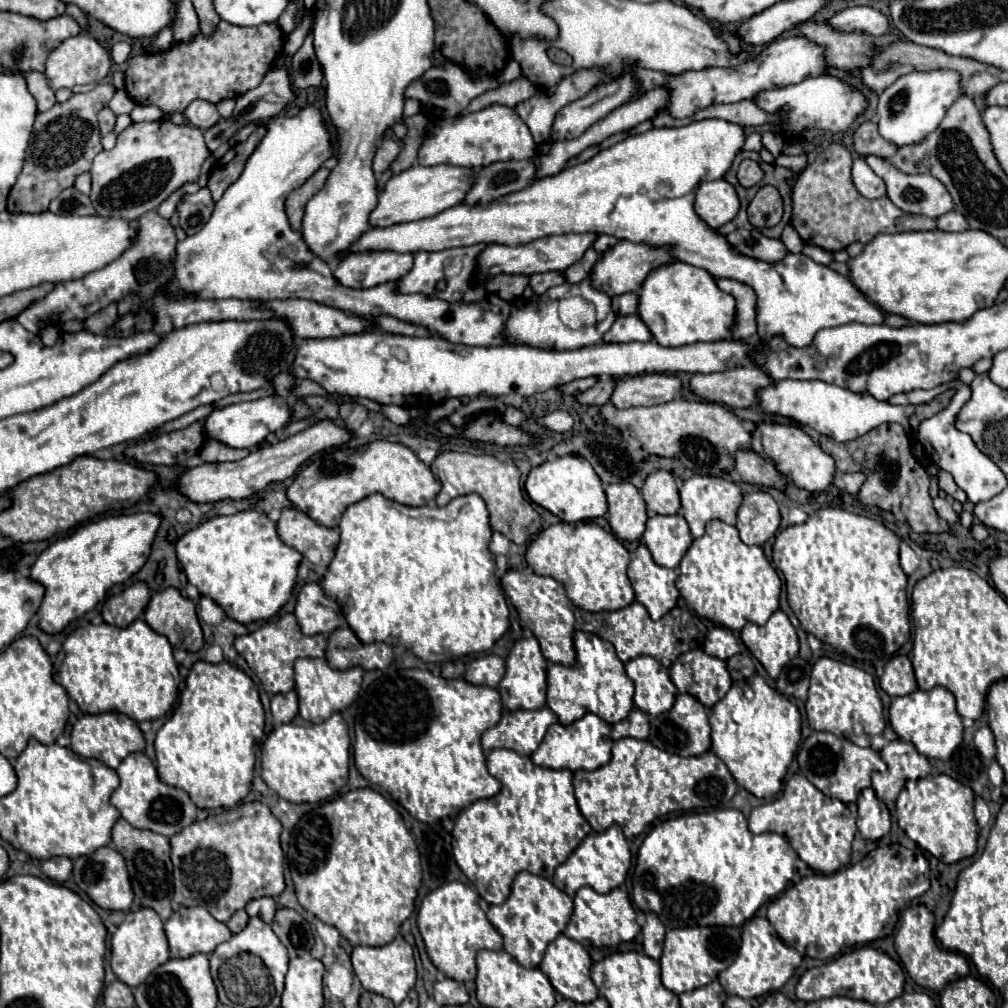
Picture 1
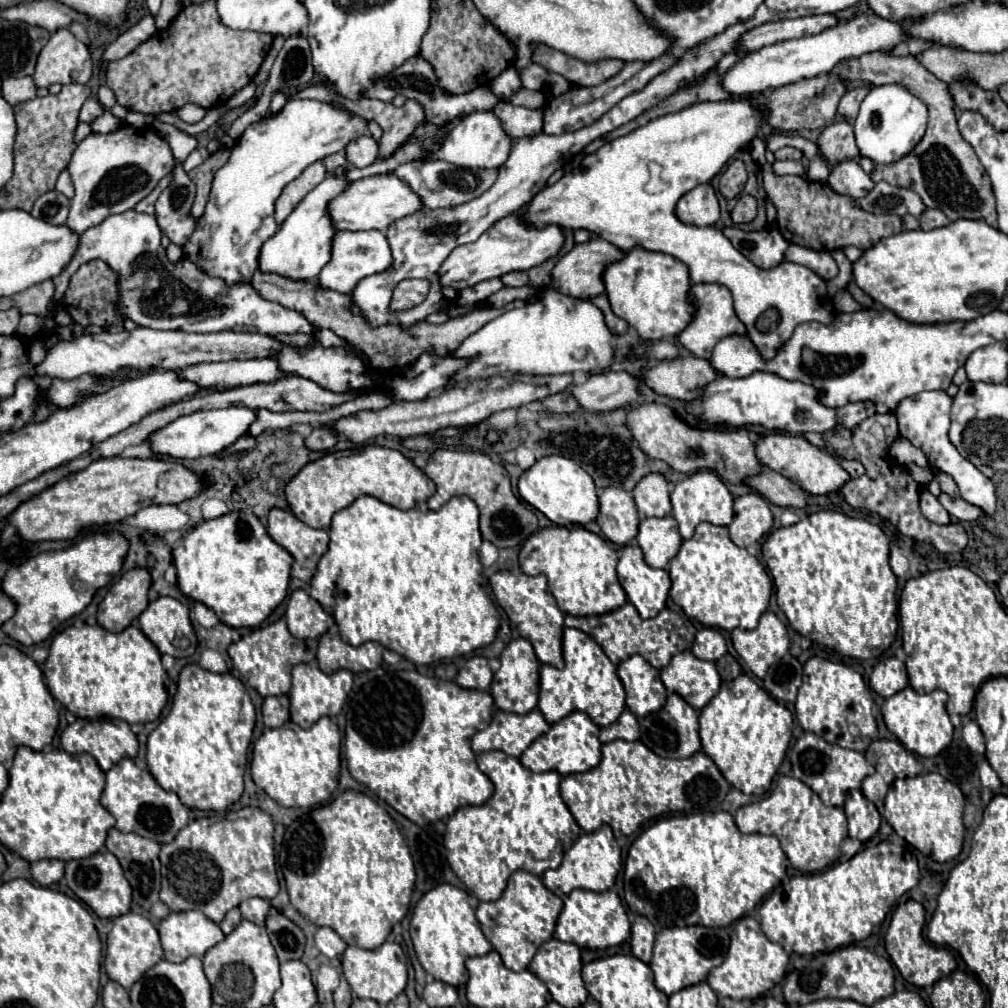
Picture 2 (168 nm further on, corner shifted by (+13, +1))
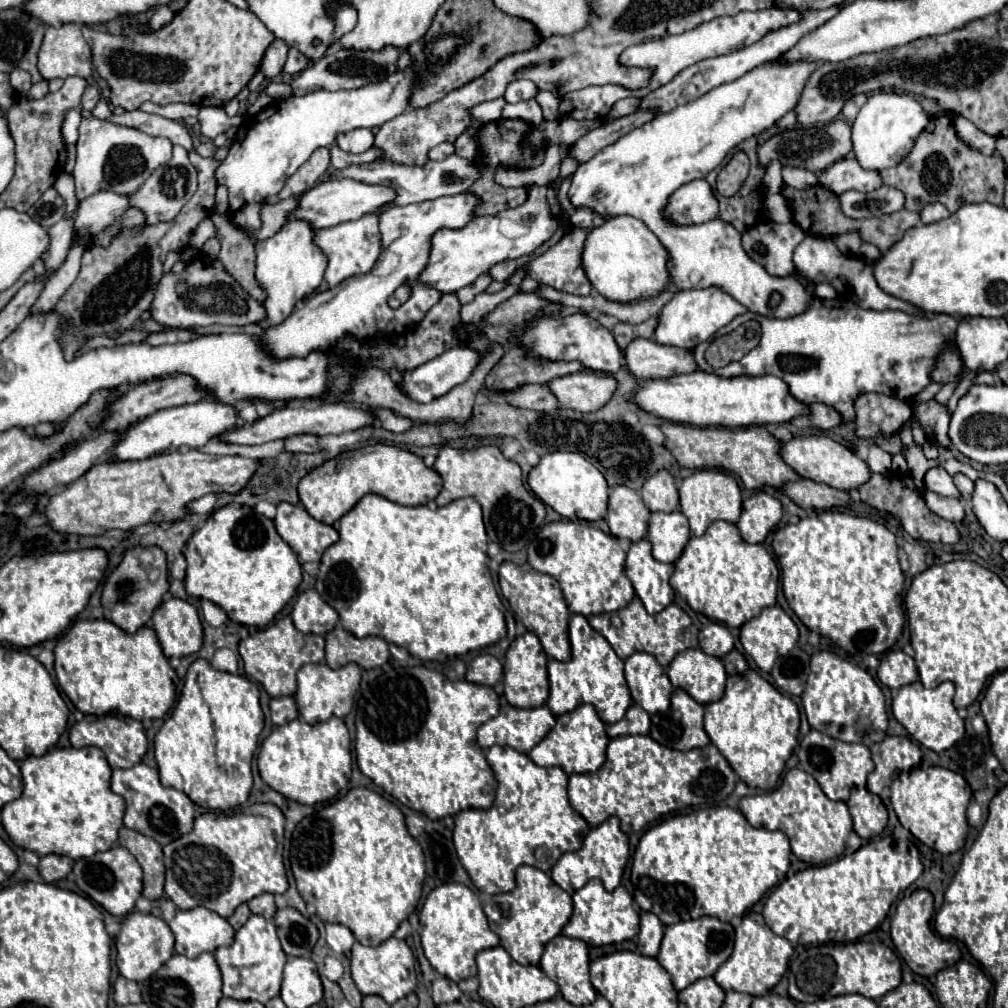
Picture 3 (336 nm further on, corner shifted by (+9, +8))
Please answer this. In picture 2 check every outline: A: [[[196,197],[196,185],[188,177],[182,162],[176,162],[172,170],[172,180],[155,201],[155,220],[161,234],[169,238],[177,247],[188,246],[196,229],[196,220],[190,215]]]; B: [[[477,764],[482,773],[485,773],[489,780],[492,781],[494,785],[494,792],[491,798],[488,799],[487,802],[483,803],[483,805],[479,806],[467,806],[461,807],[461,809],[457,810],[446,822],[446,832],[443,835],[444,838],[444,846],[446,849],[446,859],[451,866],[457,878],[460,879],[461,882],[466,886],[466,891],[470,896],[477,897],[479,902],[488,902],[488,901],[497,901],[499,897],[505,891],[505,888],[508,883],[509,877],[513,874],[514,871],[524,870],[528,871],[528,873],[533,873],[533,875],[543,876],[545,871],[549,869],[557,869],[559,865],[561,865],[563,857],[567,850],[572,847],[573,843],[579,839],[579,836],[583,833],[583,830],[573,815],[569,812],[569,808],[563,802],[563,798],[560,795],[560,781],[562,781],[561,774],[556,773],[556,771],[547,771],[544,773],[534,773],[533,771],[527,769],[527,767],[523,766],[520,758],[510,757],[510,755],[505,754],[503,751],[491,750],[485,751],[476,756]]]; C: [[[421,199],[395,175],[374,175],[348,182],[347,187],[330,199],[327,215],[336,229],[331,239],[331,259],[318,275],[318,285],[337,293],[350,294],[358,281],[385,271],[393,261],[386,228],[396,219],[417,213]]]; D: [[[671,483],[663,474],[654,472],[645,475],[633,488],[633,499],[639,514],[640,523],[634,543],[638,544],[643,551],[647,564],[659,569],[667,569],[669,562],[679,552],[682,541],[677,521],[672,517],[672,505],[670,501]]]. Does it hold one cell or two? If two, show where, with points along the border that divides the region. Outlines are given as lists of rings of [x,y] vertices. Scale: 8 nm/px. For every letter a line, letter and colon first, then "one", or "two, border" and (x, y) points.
A: one
B: one
C: two, border (336, 231), (342, 229), (366, 230), (374, 228), (381, 230), (385, 234)
D: two, border (671, 514), (659, 517), (651, 516), (640, 520)

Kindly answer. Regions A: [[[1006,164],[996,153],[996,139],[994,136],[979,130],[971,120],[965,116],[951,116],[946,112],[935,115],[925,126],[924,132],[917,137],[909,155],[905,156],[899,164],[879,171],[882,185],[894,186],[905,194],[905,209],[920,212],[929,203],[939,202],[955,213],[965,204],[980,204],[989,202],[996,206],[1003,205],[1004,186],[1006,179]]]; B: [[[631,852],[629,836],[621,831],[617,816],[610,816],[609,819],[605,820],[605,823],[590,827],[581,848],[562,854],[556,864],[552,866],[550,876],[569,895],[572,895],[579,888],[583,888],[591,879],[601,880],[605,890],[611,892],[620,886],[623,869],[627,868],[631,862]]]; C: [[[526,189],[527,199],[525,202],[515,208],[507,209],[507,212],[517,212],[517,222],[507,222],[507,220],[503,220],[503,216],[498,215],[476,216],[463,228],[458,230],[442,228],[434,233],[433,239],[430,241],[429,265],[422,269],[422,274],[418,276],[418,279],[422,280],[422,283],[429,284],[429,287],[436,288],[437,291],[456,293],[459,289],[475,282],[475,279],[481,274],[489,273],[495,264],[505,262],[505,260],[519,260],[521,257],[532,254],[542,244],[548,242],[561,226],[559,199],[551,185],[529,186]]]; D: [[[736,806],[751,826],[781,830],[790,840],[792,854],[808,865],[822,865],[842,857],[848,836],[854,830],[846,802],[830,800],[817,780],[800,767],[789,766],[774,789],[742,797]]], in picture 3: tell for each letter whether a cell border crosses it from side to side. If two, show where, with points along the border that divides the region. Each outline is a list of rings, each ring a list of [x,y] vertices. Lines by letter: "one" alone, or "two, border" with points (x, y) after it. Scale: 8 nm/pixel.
A: two, border (953, 116), (954, 129), (961, 139), (982, 153), (987, 155), (995, 153)
B: one
C: one
D: one

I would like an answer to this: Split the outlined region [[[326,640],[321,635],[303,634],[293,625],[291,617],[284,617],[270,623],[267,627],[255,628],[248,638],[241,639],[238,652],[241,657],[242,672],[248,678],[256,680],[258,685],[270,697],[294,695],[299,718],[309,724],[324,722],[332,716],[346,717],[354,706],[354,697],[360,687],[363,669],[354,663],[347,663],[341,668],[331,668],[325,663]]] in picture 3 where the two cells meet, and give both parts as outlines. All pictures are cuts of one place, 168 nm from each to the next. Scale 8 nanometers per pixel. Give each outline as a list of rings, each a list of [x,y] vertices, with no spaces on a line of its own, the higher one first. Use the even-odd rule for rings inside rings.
[[[284,617],[267,627],[255,628],[248,638],[241,639],[238,652],[242,672],[256,680],[270,697],[291,696],[297,691],[297,671],[307,663],[322,663],[326,659],[326,640],[321,635],[303,634],[293,625],[291,617]]]
[[[307,663],[297,671],[297,691],[294,694],[299,718],[309,724],[324,722],[332,716],[346,717],[354,706],[354,697],[360,687],[363,669],[354,663],[341,668],[331,668],[328,664]]]

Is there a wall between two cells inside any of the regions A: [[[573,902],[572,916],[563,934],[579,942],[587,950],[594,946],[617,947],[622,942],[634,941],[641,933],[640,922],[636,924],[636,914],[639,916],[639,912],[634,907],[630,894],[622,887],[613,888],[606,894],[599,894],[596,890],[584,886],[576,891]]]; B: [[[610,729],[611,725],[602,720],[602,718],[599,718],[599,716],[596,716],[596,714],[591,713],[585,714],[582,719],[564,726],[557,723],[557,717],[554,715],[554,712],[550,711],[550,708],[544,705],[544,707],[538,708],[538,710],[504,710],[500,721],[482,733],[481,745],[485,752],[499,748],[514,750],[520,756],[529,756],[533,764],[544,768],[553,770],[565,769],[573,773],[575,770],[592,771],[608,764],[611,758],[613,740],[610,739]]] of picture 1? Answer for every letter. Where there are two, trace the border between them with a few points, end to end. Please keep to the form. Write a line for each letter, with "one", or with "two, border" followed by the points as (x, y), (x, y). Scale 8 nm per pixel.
A: one
B: two, border (556, 723), (552, 723), (546, 729), (543, 738), (529, 756)

